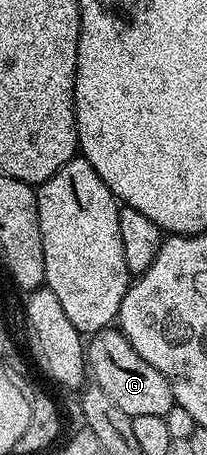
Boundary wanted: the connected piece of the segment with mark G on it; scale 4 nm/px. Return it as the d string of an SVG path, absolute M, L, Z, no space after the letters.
M114 326L106 327L104 331L90 336L85 347L85 367L93 378L94 386L105 389L109 397L120 409L130 415L153 413L154 415L170 416L176 410L173 389L166 375L157 373L137 349L125 338L123 332Z

